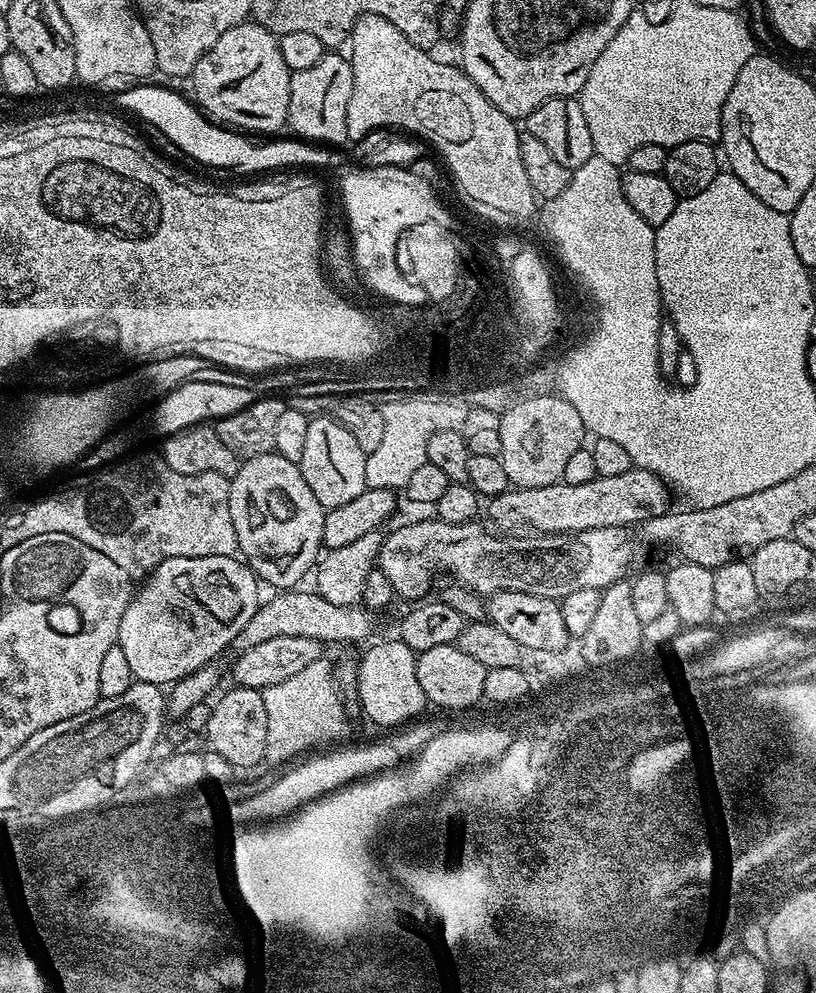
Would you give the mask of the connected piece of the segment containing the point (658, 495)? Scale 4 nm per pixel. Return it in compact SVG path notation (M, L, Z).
M633 467L631 470L626 471L623 474L618 474L617 477L597 476L592 479L590 482L583 483L582 485L570 486L563 482L557 482L551 484L550 486L544 487L532 487L532 488L510 488L507 492L504 492L500 496L493 497L486 506L486 512L489 512L490 518L494 521L493 527L502 531L503 533L510 534L510 532L516 528L532 528L528 529L540 534L559 534L562 532L585 532L586 529L602 529L602 528L631 528L630 526L636 524L636 526L643 524L645 521L649 520L652 517L660 517L662 513L666 512L669 509L670 494L671 491L665 482L654 473L647 471L645 468Z

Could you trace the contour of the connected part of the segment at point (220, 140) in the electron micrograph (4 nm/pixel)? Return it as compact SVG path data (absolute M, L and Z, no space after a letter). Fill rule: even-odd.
M144 82L141 84L134 84L134 85L128 86L128 89L126 89L124 92L119 94L118 96L119 104L124 109L136 114L138 117L142 118L144 121L148 122L150 125L158 129L160 133L164 134L178 149L182 150L188 157L206 166L210 166L212 168L220 168L222 170L238 170L244 174L250 174L252 172L258 172L260 170L274 170L276 168L288 168L290 166L294 166L293 168L311 168L310 166L326 166L334 158L333 154L331 153L333 152L331 149L328 149L327 147L324 147L321 145L317 145L309 141L302 141L298 138L291 138L292 140L276 140L280 138L274 138L274 139L271 139L271 140L274 140L272 142L266 142L264 144L254 144L252 141L250 141L253 139L250 139L247 135L244 135L243 133L240 133L239 131L224 127L223 125L220 125L219 123L210 121L201 112L201 109L199 107L196 107L187 97L182 96L180 93L177 93L173 91L172 89L165 88L162 85L153 84L152 86L148 83L150 82Z

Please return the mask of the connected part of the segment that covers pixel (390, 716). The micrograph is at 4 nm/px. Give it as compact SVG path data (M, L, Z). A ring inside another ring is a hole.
M399 638L384 640L381 644L374 645L364 657L359 657L356 670L358 705L360 704L361 710L378 727L388 728L384 730L392 730L415 721L419 717L416 715L426 708L424 691L418 682L416 658L417 653ZM395 724L400 725L395 726Z

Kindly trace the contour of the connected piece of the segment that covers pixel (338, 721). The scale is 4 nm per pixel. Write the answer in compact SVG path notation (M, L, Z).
M321 658L310 662L310 666L305 666L299 674L286 678L286 682L263 689L266 706L264 760L267 763L287 765L313 750L335 745L340 742L335 740L347 734L348 716L344 713L346 701L334 679L333 665L328 665L326 660Z

